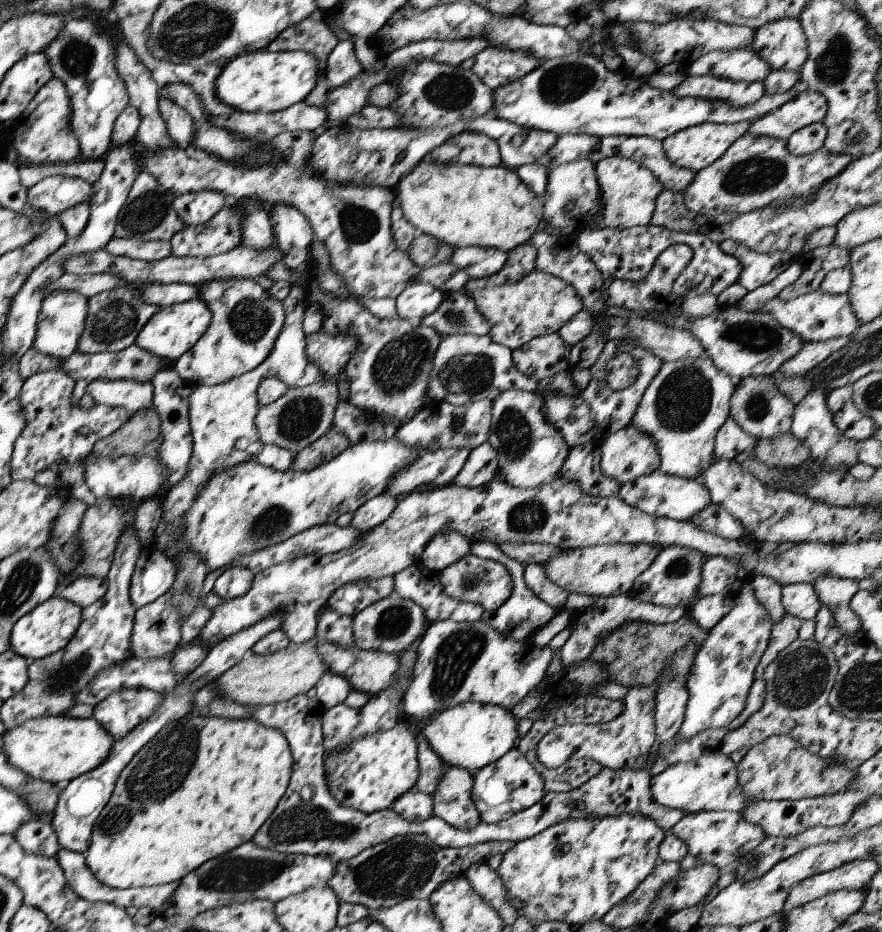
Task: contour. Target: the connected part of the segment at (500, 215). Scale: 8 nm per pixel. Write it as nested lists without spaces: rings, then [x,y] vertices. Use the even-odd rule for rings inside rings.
[[[430,160],[419,161],[408,175],[405,175],[397,184],[394,192],[395,197],[399,199],[400,209],[402,210],[405,220],[414,226],[417,233],[425,233],[453,248],[463,247],[483,247],[496,248],[507,254],[514,247],[523,243],[531,242],[530,238],[535,234],[537,226],[542,219],[543,199],[537,198],[520,180],[517,178],[514,169],[509,169],[506,165],[496,167],[476,167],[473,165],[460,165],[455,163],[431,163]]]

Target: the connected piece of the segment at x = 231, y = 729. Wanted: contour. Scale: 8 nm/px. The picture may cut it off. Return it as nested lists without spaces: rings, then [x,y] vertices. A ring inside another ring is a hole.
[[[186,714],[168,722],[119,773],[111,798],[93,823],[90,843],[84,852],[87,868],[97,881],[112,889],[180,881],[205,861],[252,840],[283,796],[292,764],[285,737],[253,718],[231,720]]]

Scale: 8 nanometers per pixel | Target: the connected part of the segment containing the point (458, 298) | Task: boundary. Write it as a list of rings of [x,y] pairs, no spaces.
[[[462,290],[445,294],[441,304],[417,324],[431,327],[442,338],[447,335],[487,335],[489,323],[476,309],[474,300]]]

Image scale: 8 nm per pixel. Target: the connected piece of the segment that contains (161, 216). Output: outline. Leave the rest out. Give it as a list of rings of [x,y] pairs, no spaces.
[[[139,170],[130,186],[127,198],[124,198],[117,213],[113,237],[118,239],[139,238],[144,241],[169,241],[184,226],[172,209],[173,199],[174,196],[167,192],[151,174],[145,170]]]

